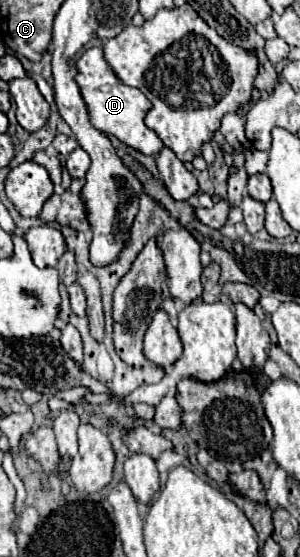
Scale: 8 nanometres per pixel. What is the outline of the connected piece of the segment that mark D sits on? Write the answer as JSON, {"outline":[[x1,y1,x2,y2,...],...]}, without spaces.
{"outline":[[90,47,84,51,84,55,76,61,74,65,76,69,76,83,80,87,82,99,88,107,88,115,90,115,90,123,100,129,102,133,114,135,118,137,122,143,126,143,128,147,138,149,144,155,156,155,162,149,162,141,160,137,146,127,144,117,148,113,148,109,152,107,152,103,148,101,148,97,134,87,124,85,112,71,112,67,106,63,104,53,100,47]]}

